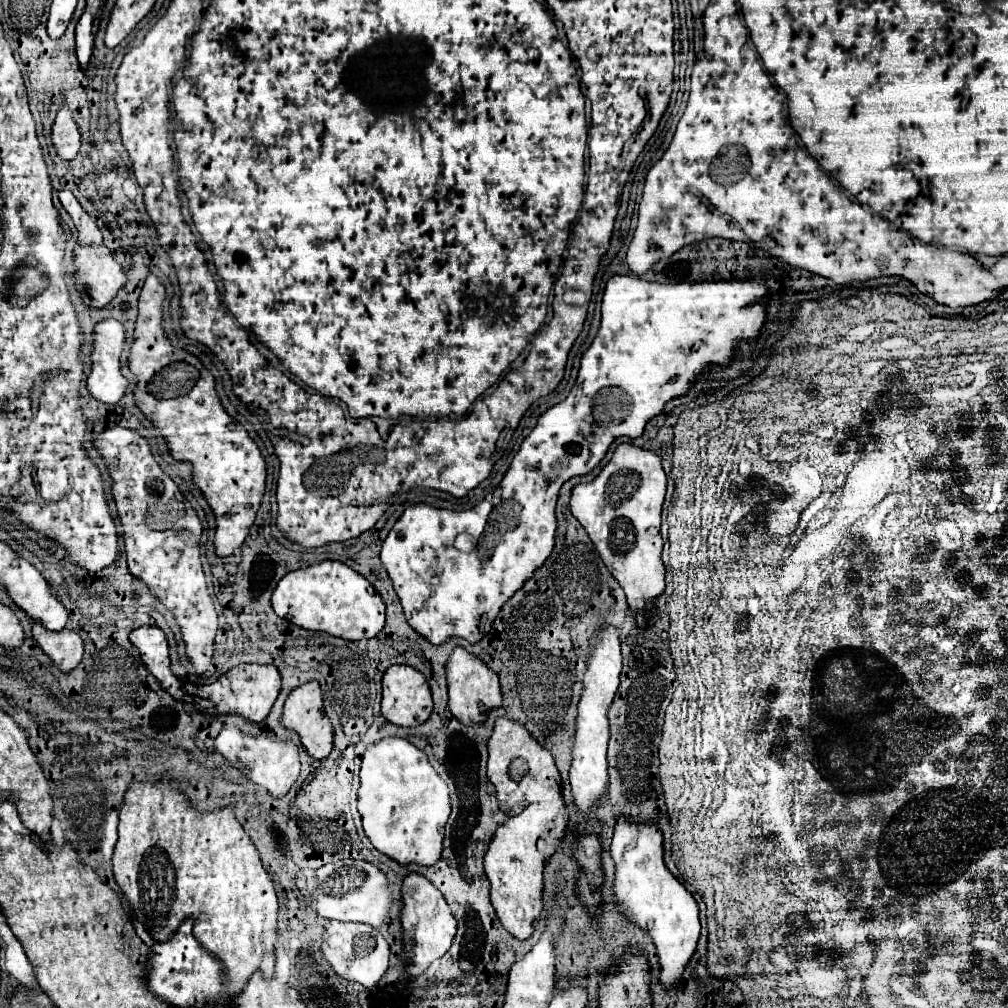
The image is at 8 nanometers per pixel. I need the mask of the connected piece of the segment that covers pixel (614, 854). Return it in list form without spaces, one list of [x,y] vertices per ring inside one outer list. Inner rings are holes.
[[[619,818],[611,842],[611,858],[615,862],[613,896],[619,914],[653,938],[661,964],[659,982],[665,990],[671,990],[677,986],[687,962],[695,954],[701,926],[697,902],[665,868],[661,844],[663,836],[657,828],[633,826],[625,818]]]

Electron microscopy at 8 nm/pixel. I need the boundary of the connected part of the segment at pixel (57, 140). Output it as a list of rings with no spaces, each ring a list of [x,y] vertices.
[[[65,102],[61,104],[61,110],[59,110],[57,118],[55,118],[51,138],[53,138],[55,150],[57,150],[57,154],[61,158],[71,160],[71,158],[77,156],[79,144],[81,144],[81,134],[79,134],[79,126],[77,126],[77,122],[73,118],[73,112],[67,108]]]

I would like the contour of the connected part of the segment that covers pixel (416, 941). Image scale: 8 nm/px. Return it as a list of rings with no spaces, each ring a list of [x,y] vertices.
[[[411,872],[403,880],[403,910],[401,910],[401,926],[403,926],[403,944],[405,944],[405,958],[409,976],[415,978],[427,970],[427,966],[441,958],[457,932],[457,920],[445,900],[445,896],[433,886],[431,880],[425,876]]]

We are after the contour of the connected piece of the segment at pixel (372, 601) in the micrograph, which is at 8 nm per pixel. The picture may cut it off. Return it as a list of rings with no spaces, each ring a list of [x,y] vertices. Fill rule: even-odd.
[[[335,560],[285,574],[273,592],[273,610],[301,628],[327,632],[345,640],[373,638],[385,624],[385,602],[379,592],[359,572]]]

